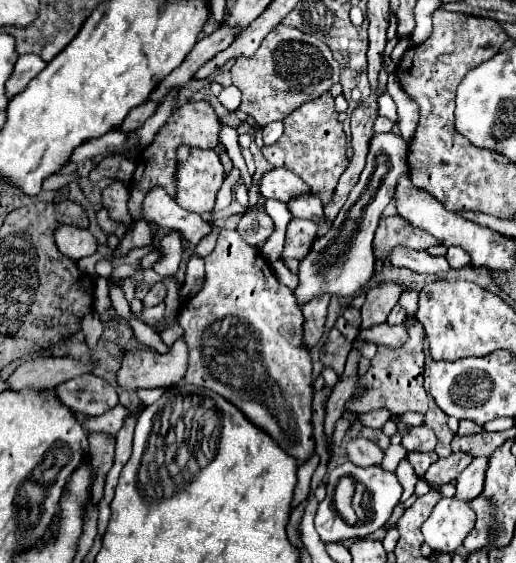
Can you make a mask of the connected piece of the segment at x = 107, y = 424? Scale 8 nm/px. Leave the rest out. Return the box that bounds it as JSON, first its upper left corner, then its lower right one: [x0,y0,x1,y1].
[83,405,129,435]

